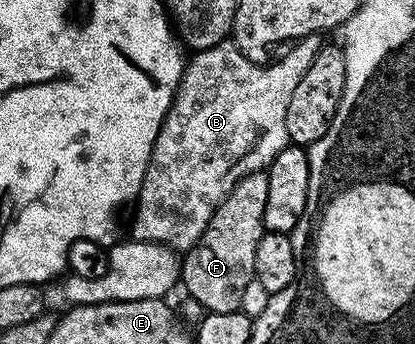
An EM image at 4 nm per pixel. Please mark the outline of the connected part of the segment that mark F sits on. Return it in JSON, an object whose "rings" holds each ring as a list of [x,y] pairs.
{"rings":[[[263,170],[250,172],[234,184],[230,196],[210,216],[200,239],[183,255],[180,263],[180,282],[188,289],[187,297],[197,302],[201,311],[234,312],[241,309],[244,289],[253,285],[254,256],[258,252],[258,240],[266,233],[264,217],[266,200],[270,193],[270,180]]]}

